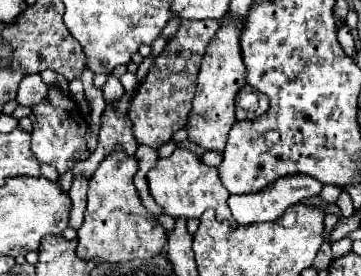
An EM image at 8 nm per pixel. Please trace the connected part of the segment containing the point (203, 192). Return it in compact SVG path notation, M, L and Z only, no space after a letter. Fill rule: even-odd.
M176 149L168 159L158 159L156 167L146 175L150 193L154 201L162 207L164 215L170 215L174 219L198 219L208 207L216 211L218 221L228 221L230 227L236 227L238 223L234 221L230 207L228 207L228 189L220 183L218 169L208 167L200 161L196 153L190 149Z

